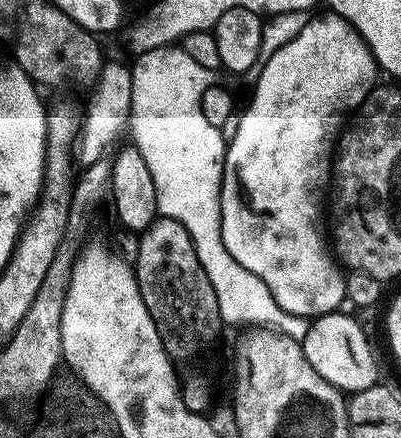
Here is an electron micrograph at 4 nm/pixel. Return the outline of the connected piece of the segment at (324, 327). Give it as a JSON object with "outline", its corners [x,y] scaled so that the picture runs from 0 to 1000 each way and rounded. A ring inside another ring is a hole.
{"outline":[[[833,708],[793,719],[773,737],[748,788],[761,804],[766,826],[776,826],[786,854],[815,863],[815,872],[850,888],[853,897],[878,900],[903,895],[928,877],[943,874],[940,813],[930,806],[908,753],[875,724],[858,721],[855,715],[858,710]]]}

